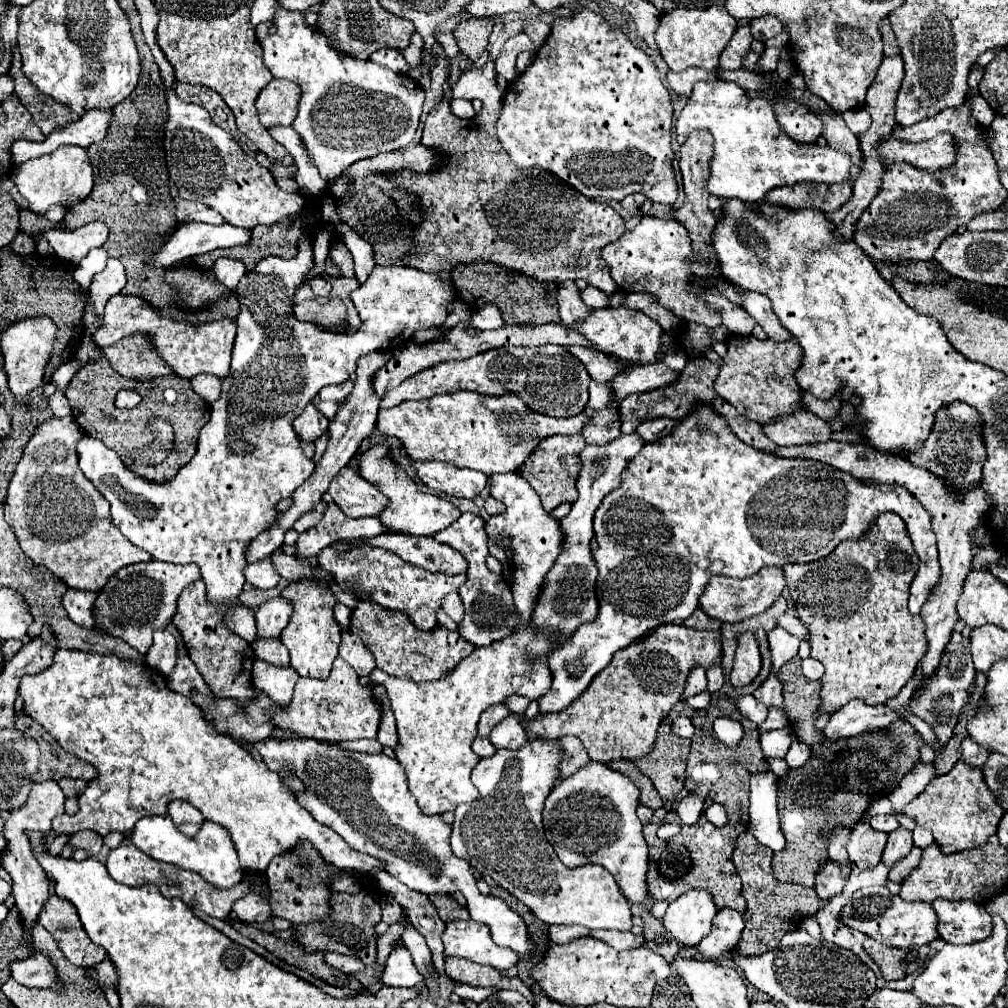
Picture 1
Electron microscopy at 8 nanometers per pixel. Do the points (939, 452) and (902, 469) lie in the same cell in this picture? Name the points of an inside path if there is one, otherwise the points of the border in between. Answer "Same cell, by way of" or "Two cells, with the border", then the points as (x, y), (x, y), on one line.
Two cells, with the border (906, 457), (915, 466), (931, 471), (940, 479), (945, 479), (947, 486), (954, 487), (956, 490)

